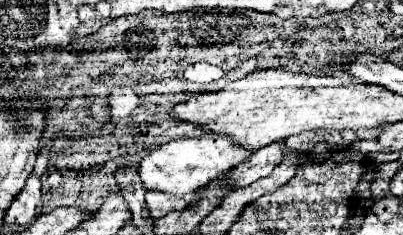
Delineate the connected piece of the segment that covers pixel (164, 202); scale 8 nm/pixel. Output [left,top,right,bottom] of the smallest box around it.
[146,192,188,218]

